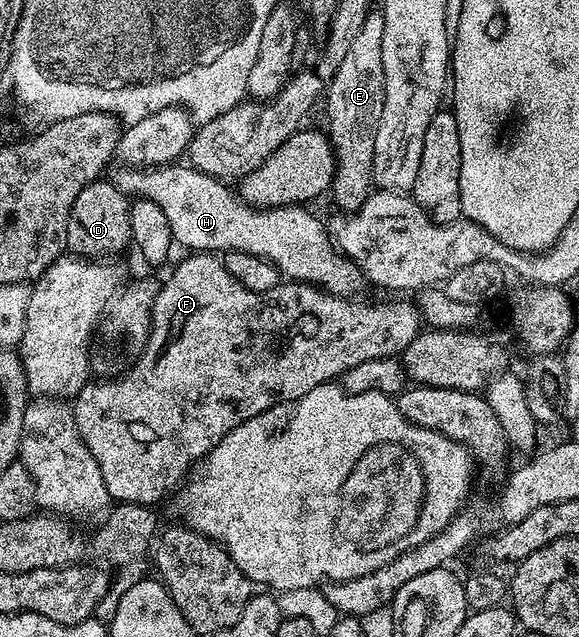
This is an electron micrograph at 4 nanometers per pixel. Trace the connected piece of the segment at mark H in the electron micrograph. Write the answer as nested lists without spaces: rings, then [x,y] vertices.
[[[117,164],[108,171],[107,181],[119,192],[133,198],[155,200],[163,213],[167,215],[167,224],[171,224],[171,236],[178,247],[186,246],[189,252],[251,252],[251,256],[259,256],[271,263],[286,279],[295,282],[306,282],[308,286],[316,286],[327,294],[338,294],[341,298],[353,298],[364,286],[367,279],[360,268],[346,258],[337,249],[331,239],[330,231],[321,224],[313,214],[308,214],[304,205],[276,206],[270,210],[249,206],[232,185],[226,184],[220,178],[213,178],[202,170],[193,169],[192,165],[170,164],[167,166],[147,166],[134,168]]]

